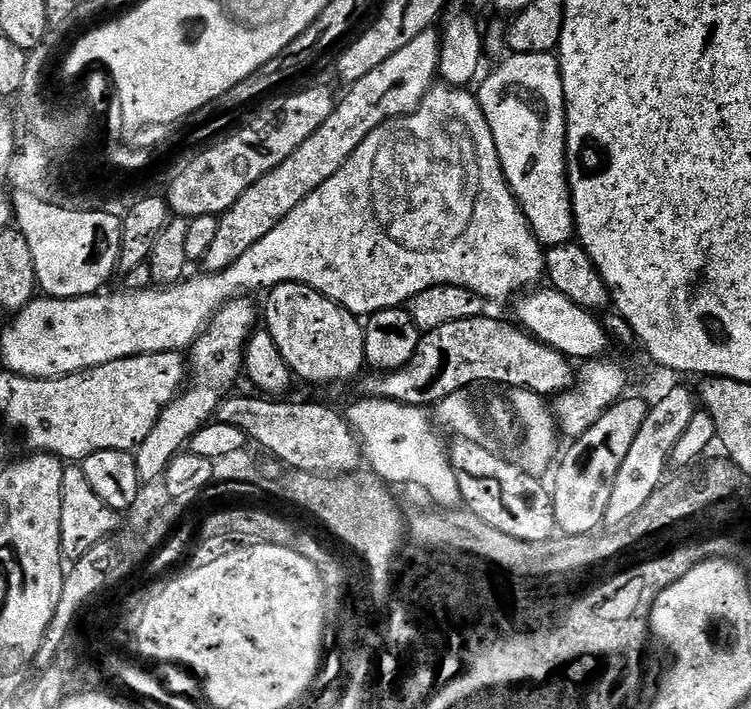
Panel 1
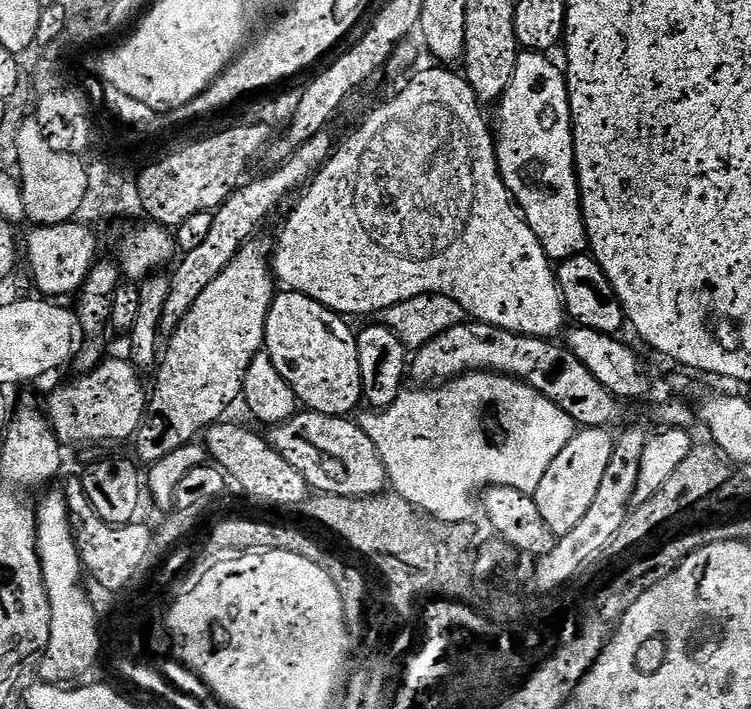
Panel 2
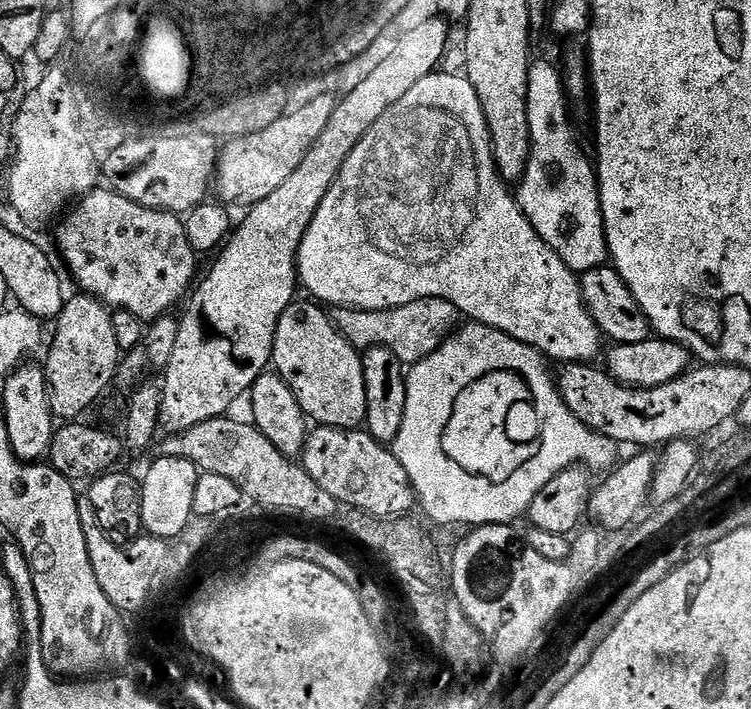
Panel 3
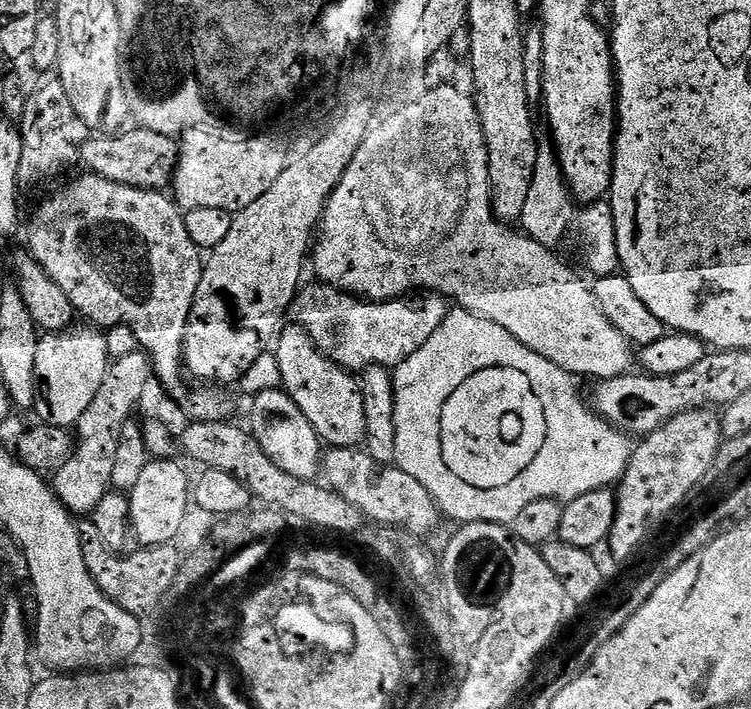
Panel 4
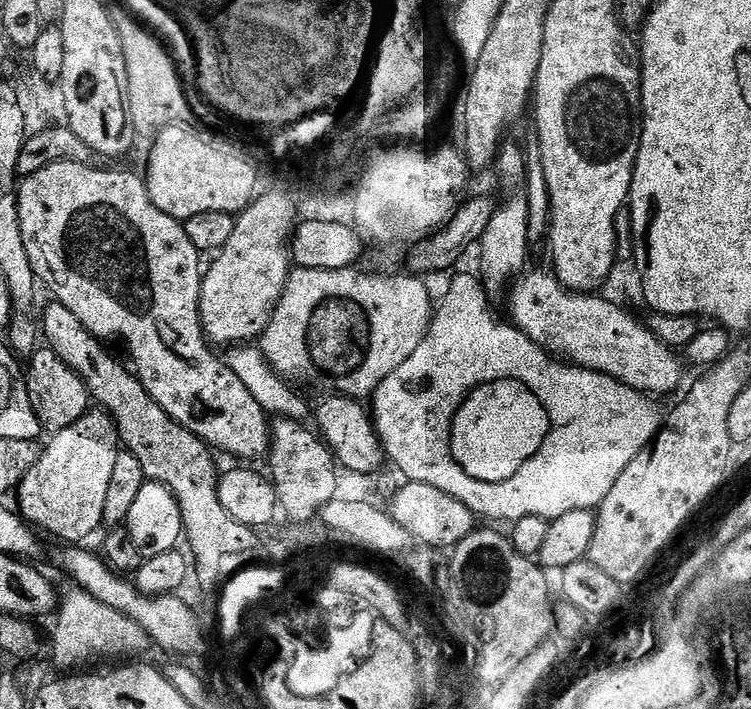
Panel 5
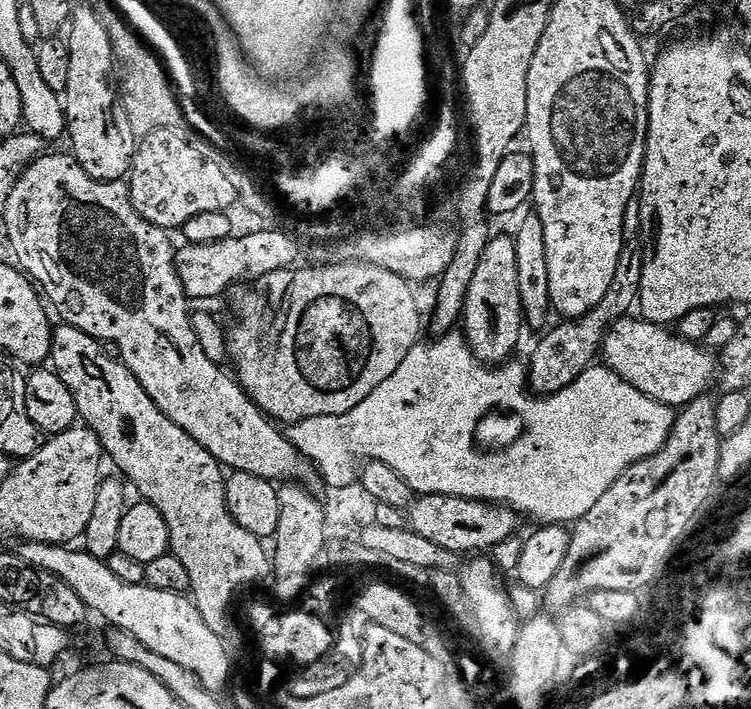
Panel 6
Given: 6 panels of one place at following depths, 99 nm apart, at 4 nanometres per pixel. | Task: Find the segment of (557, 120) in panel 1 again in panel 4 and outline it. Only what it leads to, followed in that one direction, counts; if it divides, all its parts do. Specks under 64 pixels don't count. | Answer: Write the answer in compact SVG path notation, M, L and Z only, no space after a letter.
M541 147L536 159L530 195L526 198L526 210L521 220L523 231L542 246L553 250L559 249L563 240L572 239L582 247L584 260L593 277L617 275L620 259L616 245L616 218L612 214L611 203L597 202L581 206L564 181L564 171L560 168L555 151L547 147Z

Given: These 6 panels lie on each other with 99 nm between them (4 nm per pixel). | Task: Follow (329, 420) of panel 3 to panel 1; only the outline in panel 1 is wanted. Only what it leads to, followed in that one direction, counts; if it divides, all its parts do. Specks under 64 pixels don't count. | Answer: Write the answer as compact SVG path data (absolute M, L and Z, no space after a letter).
M279 284L267 296L264 308L262 304L263 323L264 320L268 323L265 324L266 330L274 338L274 346L278 346L282 358L286 358L286 366L290 366L297 381L305 380L308 384L344 384L347 380L355 381L361 375L360 368L365 367L364 324L354 313L305 284Z

